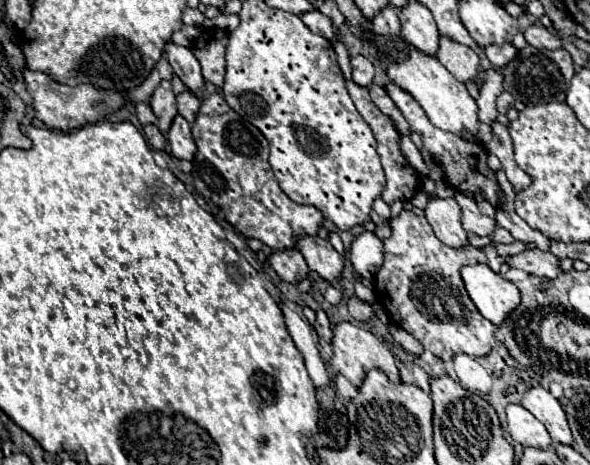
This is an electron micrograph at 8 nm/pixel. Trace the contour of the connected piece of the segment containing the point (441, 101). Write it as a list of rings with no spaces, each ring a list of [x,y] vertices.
[[[394,43],[394,49],[404,49],[408,47],[408,59],[394,63],[388,67],[388,77],[392,79],[392,83],[396,83],[398,87],[402,87],[404,91],[408,91],[424,109],[426,117],[432,121],[432,125],[456,133],[458,137],[464,137],[468,141],[478,141],[478,109],[476,109],[476,101],[470,97],[468,89],[464,83],[460,83],[456,77],[452,77],[444,65],[440,65],[438,59],[428,57],[424,53],[420,53],[418,49],[406,45],[406,43]]]

